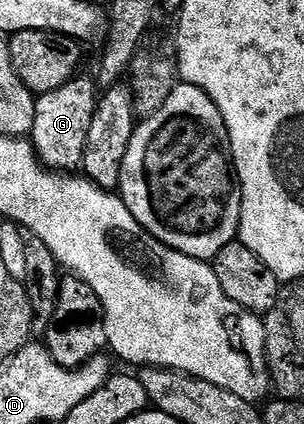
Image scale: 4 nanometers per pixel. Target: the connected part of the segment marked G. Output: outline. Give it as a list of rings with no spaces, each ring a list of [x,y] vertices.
[[[77,77],[37,98],[30,142],[41,163],[50,171],[72,173],[83,164],[86,137],[90,137],[90,121],[98,98],[97,84],[93,80],[92,83]]]

